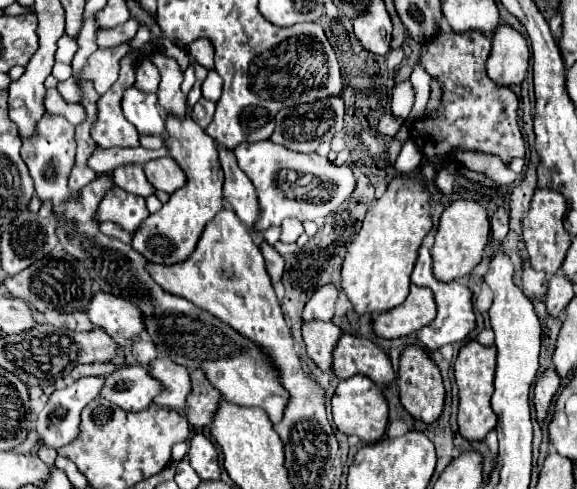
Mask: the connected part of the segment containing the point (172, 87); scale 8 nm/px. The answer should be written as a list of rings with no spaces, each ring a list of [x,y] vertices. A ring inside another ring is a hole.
[[[153,50],[151,52],[151,62],[159,68],[161,74],[161,84],[157,90],[159,104],[165,112],[175,112],[179,118],[185,116],[185,100],[187,96],[181,92],[181,82],[183,82],[183,72],[179,64],[171,58],[167,58],[163,52]]]

